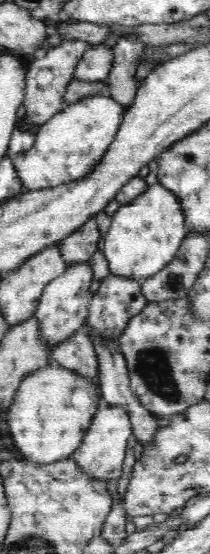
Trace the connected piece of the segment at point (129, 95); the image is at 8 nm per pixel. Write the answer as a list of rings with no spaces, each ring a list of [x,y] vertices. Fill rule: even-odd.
[[[133,32],[118,38],[113,50],[114,63],[106,79],[109,86],[107,95],[128,108],[135,101],[139,89],[140,82],[136,80],[136,69],[144,44]]]

